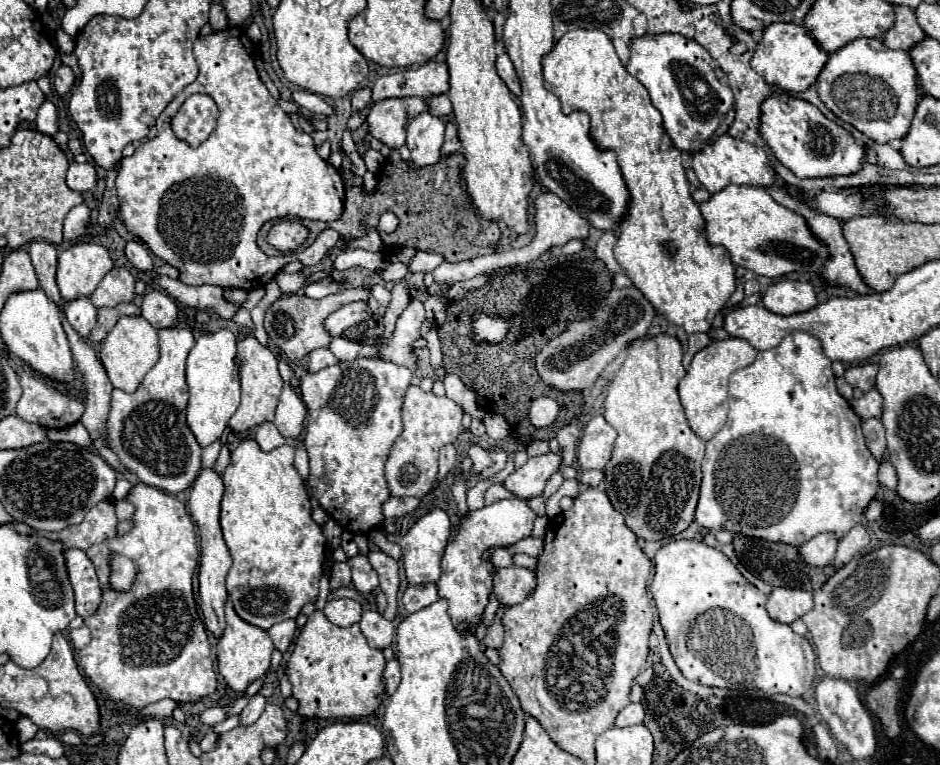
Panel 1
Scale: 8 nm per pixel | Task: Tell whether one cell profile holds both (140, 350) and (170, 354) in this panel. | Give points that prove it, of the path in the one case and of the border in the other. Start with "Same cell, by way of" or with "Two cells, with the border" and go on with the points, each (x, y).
Two cells, with the border (114, 388), (128, 393), (133, 393), (137, 390), (147, 372), (159, 361), (158, 331)

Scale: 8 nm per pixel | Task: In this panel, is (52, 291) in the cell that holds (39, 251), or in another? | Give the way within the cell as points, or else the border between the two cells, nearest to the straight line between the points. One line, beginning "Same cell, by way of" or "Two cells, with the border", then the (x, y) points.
Same cell, by way of (43, 270)

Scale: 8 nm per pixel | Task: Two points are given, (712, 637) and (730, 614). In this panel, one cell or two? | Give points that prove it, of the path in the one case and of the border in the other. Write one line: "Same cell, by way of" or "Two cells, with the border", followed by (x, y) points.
Same cell, by way of (726, 627)

